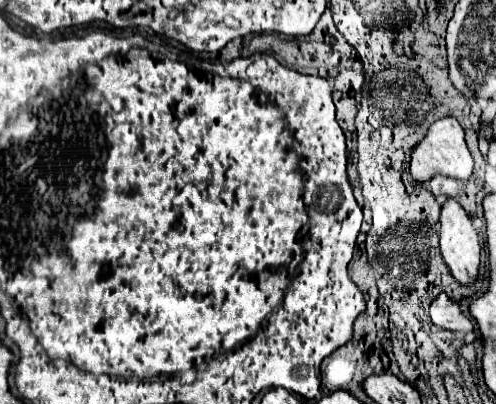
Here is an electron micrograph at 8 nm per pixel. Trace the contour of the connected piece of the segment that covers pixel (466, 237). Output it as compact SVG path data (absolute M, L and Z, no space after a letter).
M446 200L440 216L440 250L446 266L450 268L456 282L470 286L478 280L478 268L480 268L480 240L478 234L472 228L472 220L466 214L466 210L456 200Z

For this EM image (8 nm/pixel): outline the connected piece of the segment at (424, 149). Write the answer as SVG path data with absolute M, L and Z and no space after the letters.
M446 116L446 118L440 118L436 120L426 138L414 148L412 152L412 162L410 162L410 172L414 176L416 182L420 184L426 184L430 178L434 176L450 176L450 178L456 178L460 182L466 182L470 176L472 176L472 170L474 170L474 160L470 156L470 150L466 146L466 140L464 140L464 130L462 126L458 124L456 118L452 116Z

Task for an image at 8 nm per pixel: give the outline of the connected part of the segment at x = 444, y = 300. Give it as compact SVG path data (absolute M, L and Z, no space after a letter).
M440 294L432 306L430 306L430 318L432 324L446 328L446 330L462 330L462 332L472 332L474 330L474 322L468 320L460 306L454 304L446 294Z

